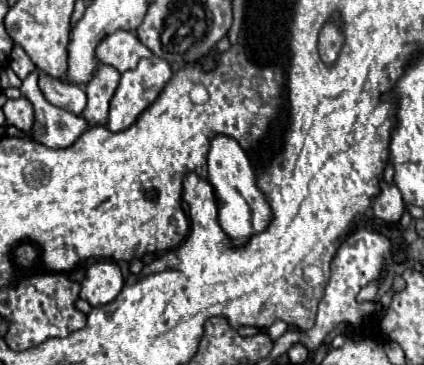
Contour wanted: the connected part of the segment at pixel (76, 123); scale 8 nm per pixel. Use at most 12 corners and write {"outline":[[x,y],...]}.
{"outline":[[34,69],[20,87],[36,113],[32,139],[70,147],[90,125],[48,103]]}

